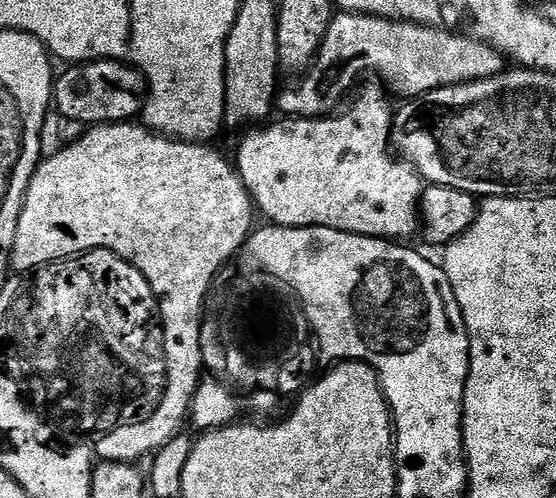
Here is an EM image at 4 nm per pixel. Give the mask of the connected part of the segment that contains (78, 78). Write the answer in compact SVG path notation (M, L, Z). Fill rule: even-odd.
M87 60L67 67L67 72L57 77L52 89L53 107L71 124L97 126L99 124L120 124L130 122L141 113L146 102L148 85L137 68L122 63L121 60Z

